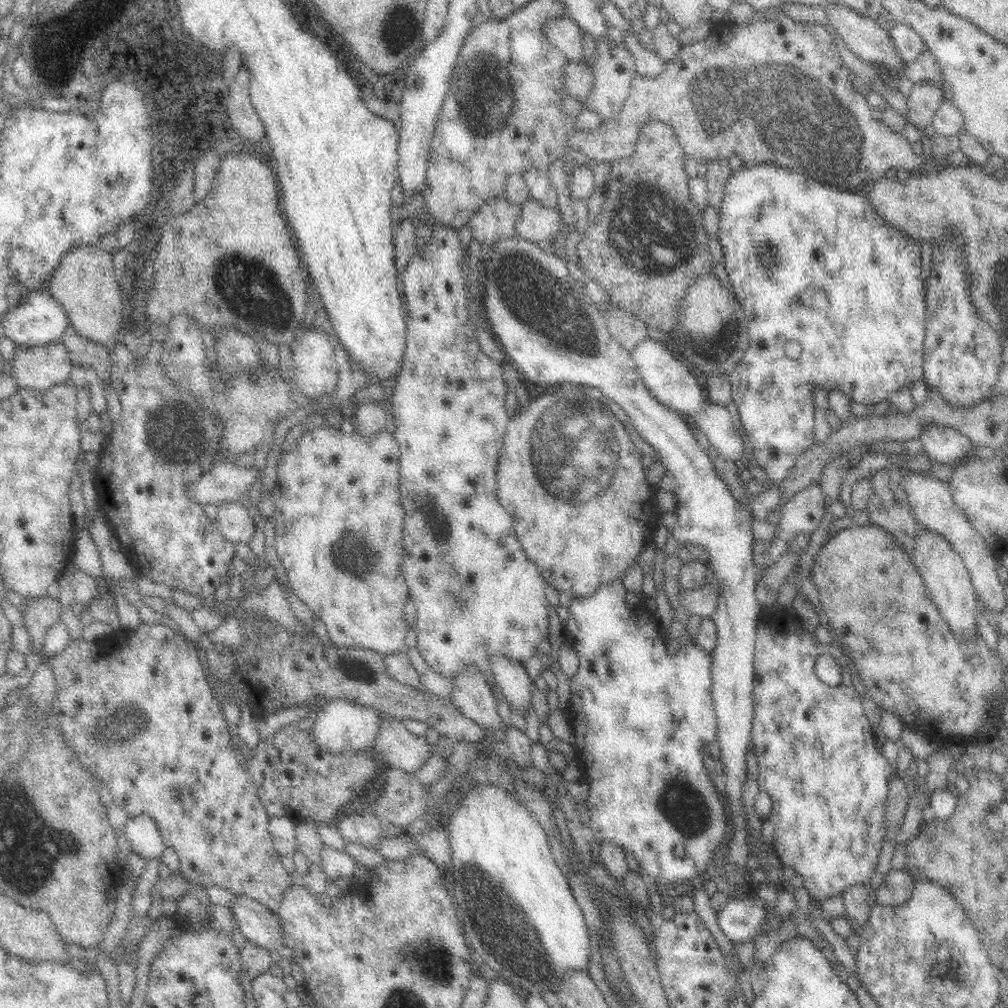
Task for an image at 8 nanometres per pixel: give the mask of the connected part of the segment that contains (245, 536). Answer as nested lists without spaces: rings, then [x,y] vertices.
[[[225,501],[218,508],[214,524],[228,542],[249,543],[254,534],[253,519],[240,501]]]

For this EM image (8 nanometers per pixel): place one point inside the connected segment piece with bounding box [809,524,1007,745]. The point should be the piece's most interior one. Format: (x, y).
(909, 661)

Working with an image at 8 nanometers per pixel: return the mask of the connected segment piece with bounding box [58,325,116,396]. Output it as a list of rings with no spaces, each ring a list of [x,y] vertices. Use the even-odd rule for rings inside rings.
[[[70,325],[64,330],[64,334],[60,336],[58,342],[63,344],[69,354],[73,367],[94,368],[97,378],[102,381],[104,386],[104,396],[116,394],[109,374],[109,354],[111,352],[103,344],[80,336]]]

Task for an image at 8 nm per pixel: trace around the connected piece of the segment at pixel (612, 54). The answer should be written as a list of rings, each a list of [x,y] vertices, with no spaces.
[[[607,37],[595,40],[594,54],[591,56],[584,54],[580,62],[586,65],[592,73],[592,88],[586,96],[586,100],[582,100],[582,108],[598,113],[600,124],[615,121],[621,115],[631,91],[632,81],[637,77],[633,56],[624,44],[618,46],[617,43]]]

